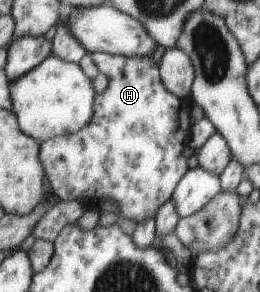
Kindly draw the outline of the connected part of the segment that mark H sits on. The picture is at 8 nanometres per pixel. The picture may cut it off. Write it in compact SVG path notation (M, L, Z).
M92 52L91 56L98 71L108 78L108 87L104 93L98 94L98 113L93 113L94 121L89 121L86 129L42 142L40 158L49 174L47 179L51 183L51 191L63 201L89 201L92 195L94 199L104 197L114 200L119 205L119 215L137 223L154 218L158 208L171 199L177 183L189 170L187 158L182 156L190 131L188 109L182 105L177 94L165 88L152 57L127 58L104 52Z

